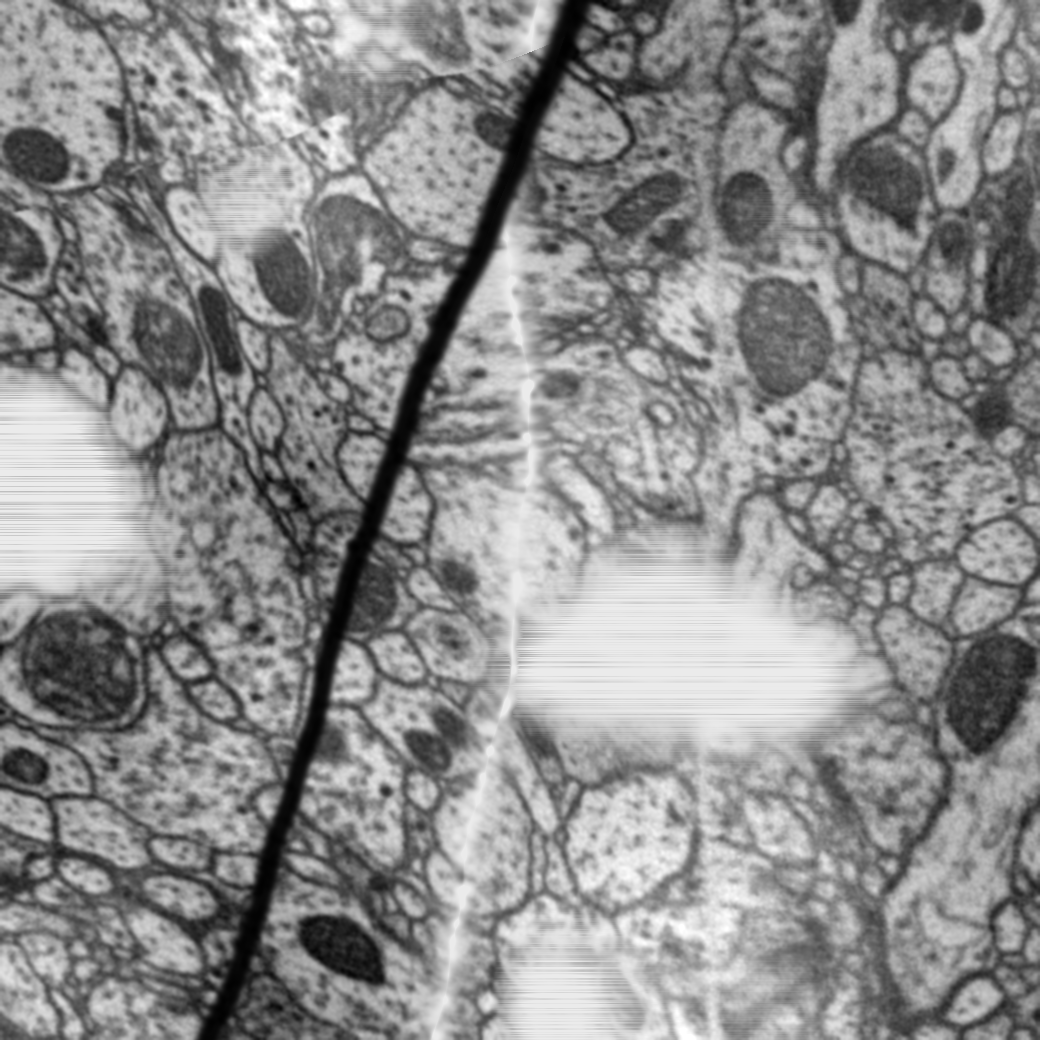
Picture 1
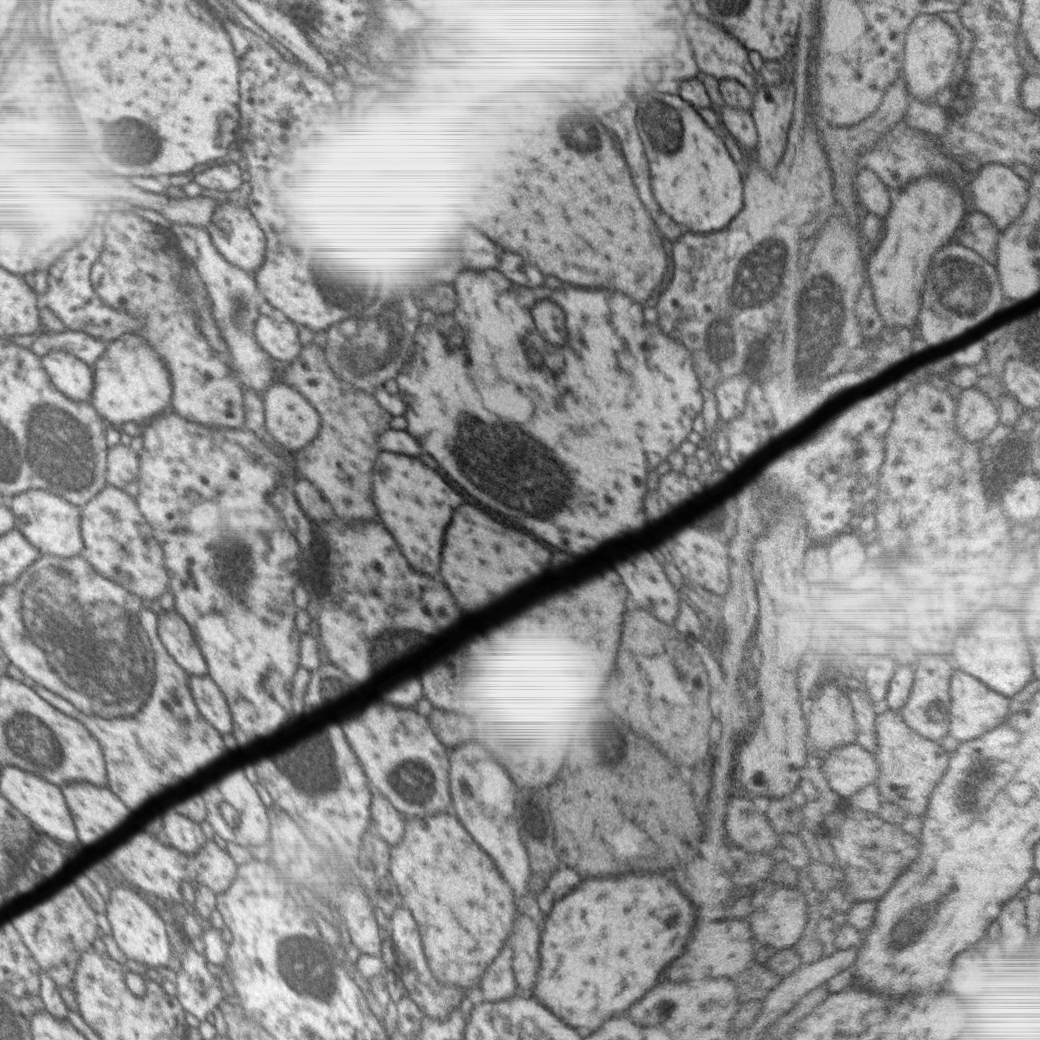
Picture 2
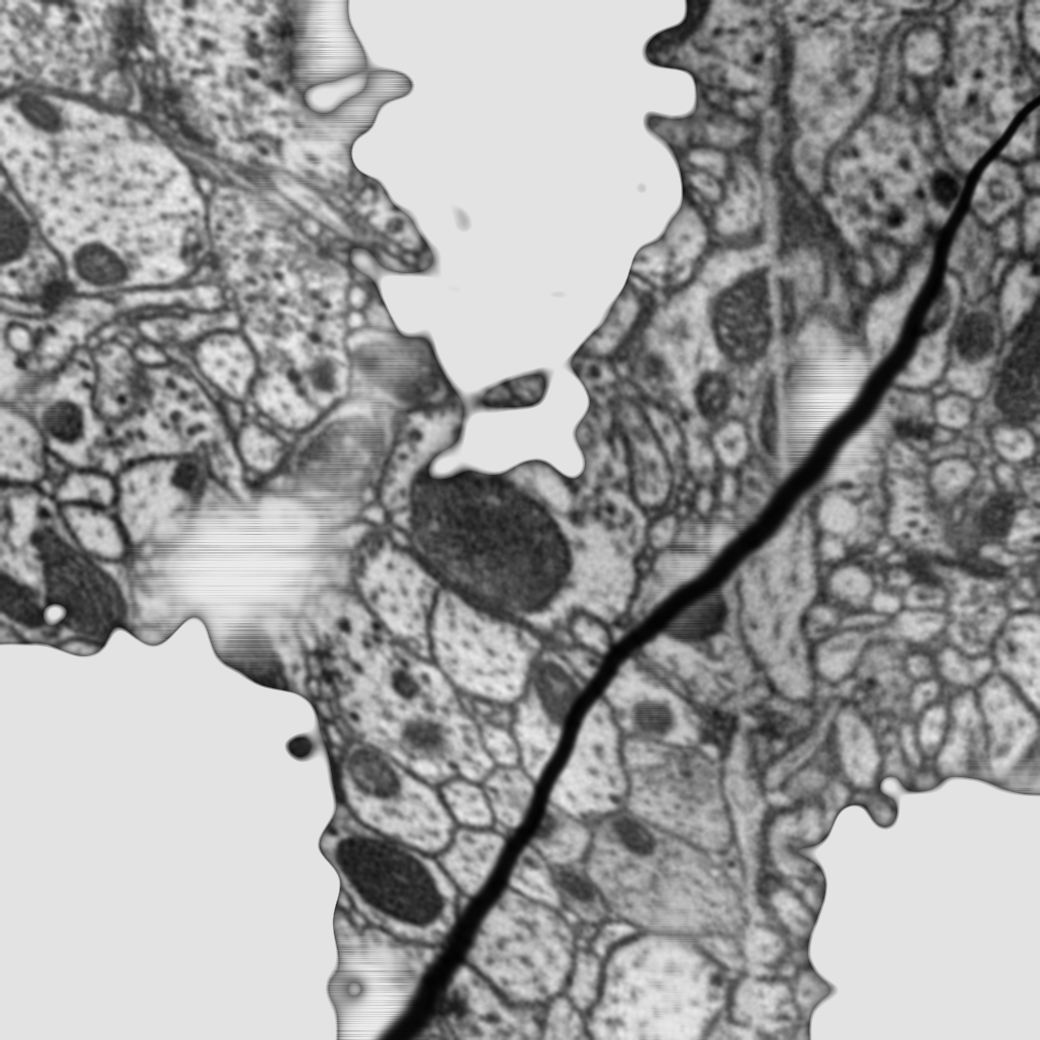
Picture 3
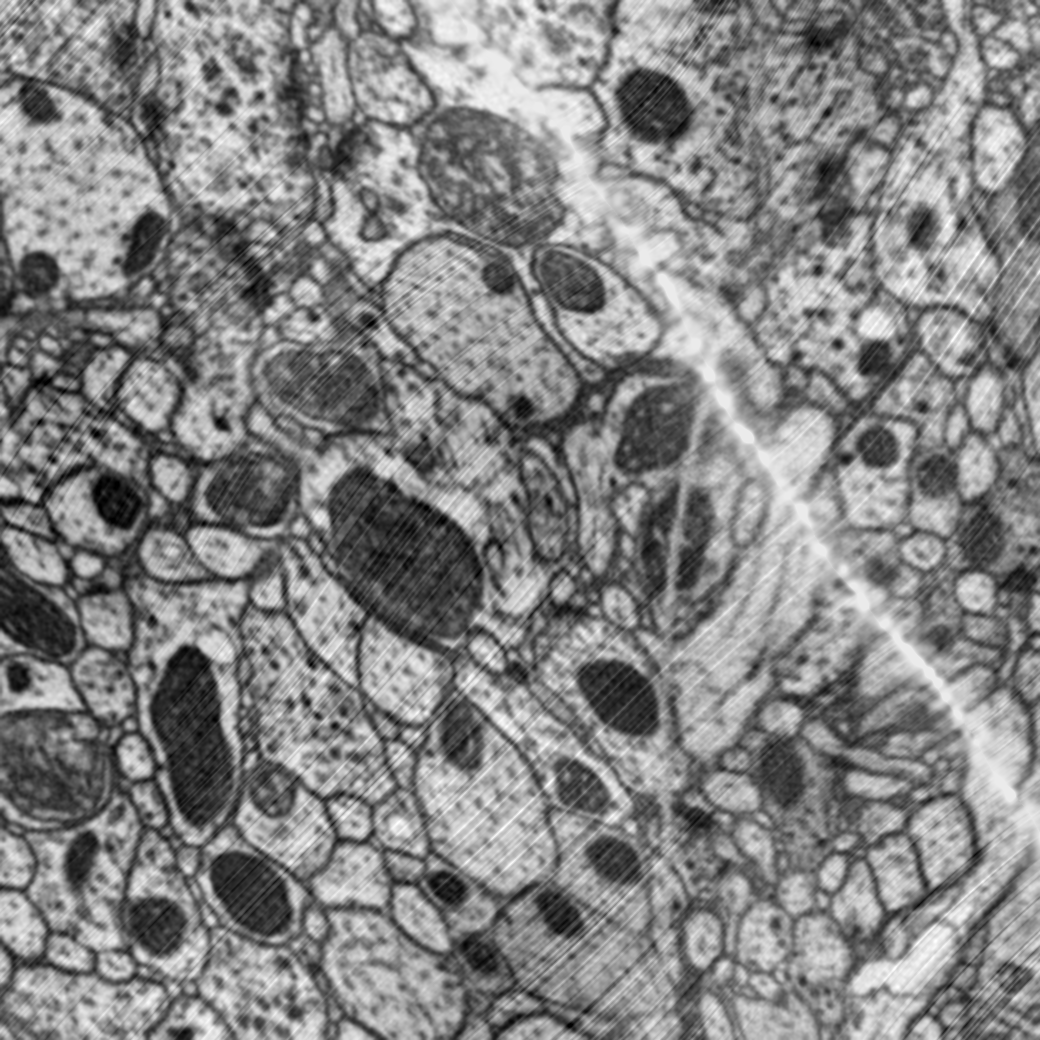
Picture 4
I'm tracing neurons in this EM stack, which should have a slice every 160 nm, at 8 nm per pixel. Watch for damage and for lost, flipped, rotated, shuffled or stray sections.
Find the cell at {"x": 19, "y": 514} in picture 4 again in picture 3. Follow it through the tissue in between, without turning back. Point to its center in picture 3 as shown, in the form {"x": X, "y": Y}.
{"x": 94, "y": 488}

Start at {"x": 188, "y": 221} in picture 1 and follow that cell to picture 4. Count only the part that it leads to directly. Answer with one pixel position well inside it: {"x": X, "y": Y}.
{"x": 147, "y": 392}

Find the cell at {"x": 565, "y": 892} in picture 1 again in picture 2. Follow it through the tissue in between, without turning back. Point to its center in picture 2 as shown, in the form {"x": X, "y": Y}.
{"x": 525, "y": 938}

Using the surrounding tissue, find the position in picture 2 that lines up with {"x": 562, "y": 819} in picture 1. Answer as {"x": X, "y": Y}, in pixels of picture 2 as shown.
{"x": 547, "y": 910}

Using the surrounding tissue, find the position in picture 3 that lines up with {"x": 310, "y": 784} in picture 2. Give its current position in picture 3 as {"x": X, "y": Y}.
{"x": 406, "y": 906}

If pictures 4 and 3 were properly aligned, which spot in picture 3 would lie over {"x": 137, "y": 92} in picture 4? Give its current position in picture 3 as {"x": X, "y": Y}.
{"x": 141, "y": 89}

